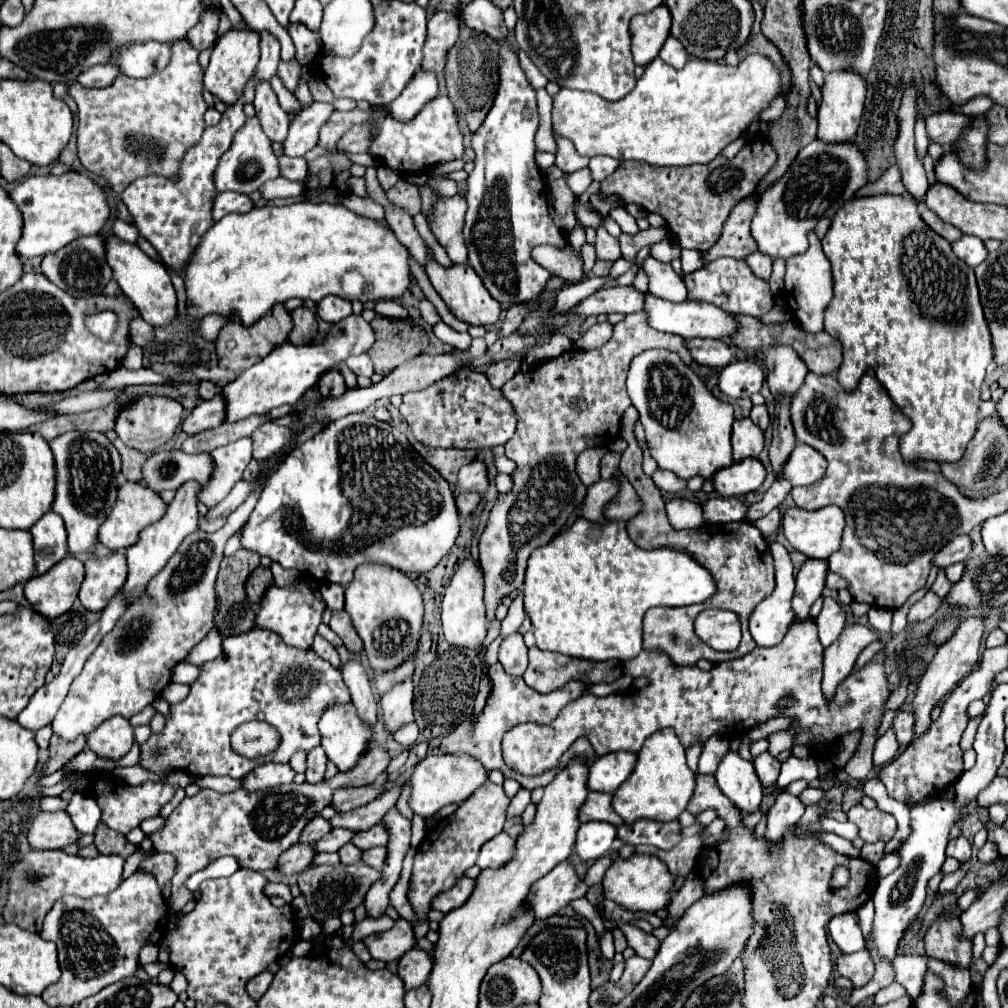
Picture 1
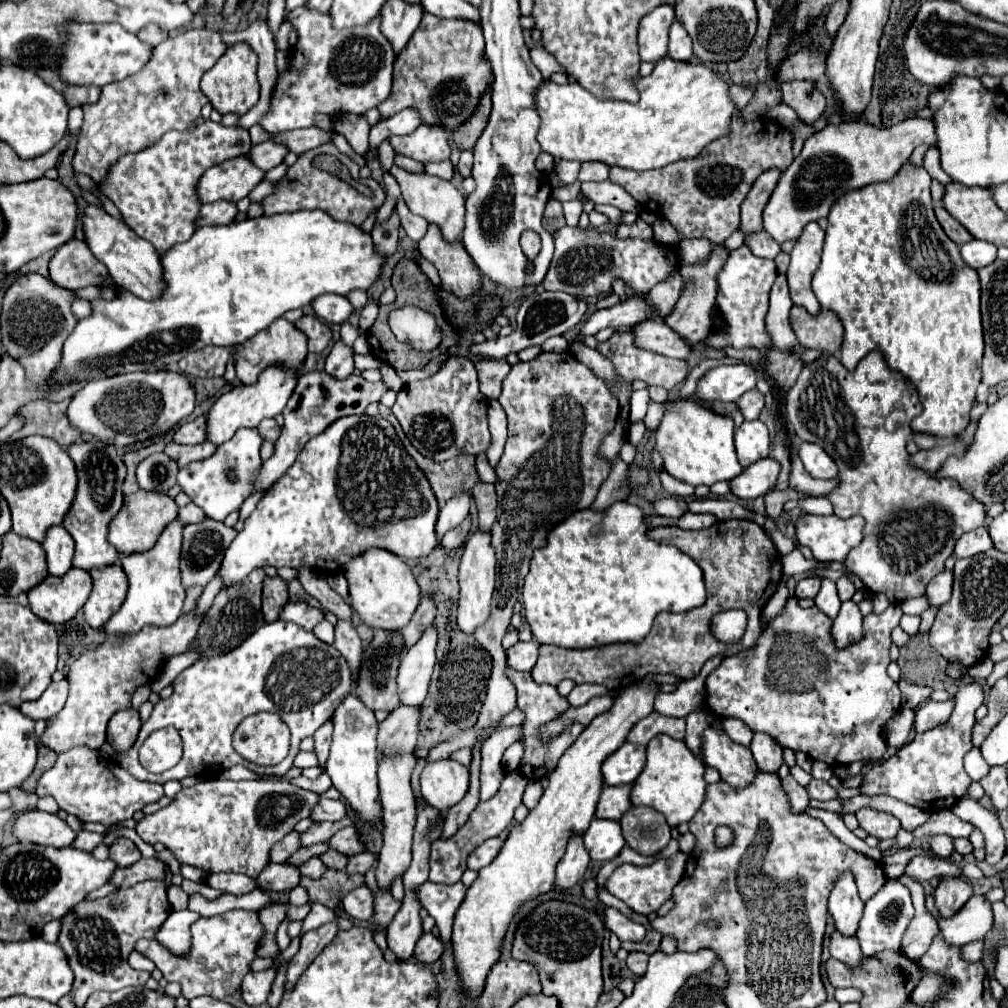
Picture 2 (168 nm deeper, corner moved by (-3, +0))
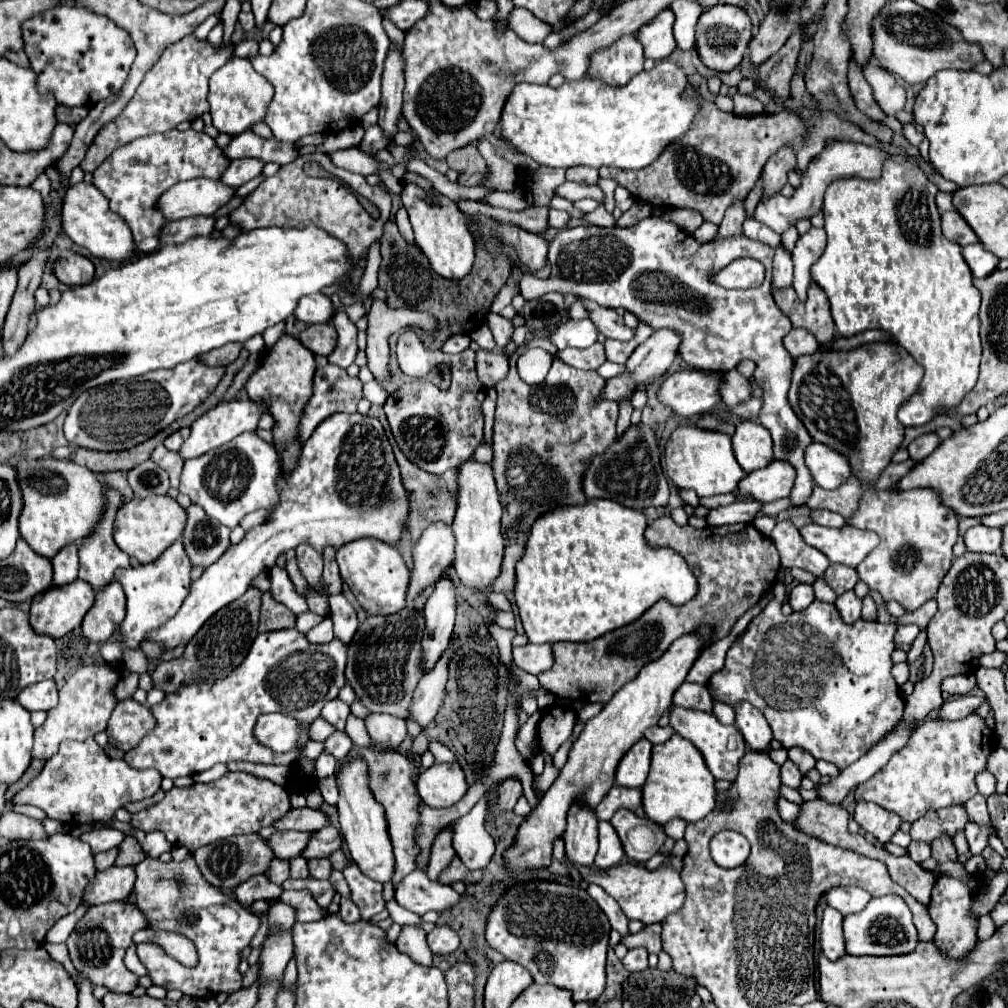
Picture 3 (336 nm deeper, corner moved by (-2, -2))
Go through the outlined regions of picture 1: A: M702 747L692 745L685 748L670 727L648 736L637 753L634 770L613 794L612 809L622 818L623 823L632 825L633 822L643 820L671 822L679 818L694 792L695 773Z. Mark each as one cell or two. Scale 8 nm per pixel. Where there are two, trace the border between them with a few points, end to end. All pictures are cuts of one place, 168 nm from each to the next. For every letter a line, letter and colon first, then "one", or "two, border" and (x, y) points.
A: two, border (685, 748), (687, 765), (694, 773)

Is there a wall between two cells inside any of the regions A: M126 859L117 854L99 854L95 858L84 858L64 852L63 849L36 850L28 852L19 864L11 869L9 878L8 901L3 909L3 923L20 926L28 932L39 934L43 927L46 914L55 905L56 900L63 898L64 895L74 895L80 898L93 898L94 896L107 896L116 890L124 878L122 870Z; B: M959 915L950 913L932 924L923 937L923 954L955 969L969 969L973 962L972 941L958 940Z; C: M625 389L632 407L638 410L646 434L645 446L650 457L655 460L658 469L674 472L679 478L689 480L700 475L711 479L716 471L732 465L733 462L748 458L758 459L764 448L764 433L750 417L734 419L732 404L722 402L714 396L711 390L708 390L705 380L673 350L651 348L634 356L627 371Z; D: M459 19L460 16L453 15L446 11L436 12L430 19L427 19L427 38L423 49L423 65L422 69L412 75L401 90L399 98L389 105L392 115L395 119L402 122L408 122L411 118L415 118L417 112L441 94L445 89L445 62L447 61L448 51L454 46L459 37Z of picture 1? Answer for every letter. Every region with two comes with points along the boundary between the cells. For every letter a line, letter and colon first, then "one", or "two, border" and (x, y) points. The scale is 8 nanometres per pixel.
A: one
B: one
C: two, border (735, 419), (732, 422), (730, 433), (733, 461)
D: two, border (422, 69), (430, 69), (436, 75), (438, 87), (441, 90)

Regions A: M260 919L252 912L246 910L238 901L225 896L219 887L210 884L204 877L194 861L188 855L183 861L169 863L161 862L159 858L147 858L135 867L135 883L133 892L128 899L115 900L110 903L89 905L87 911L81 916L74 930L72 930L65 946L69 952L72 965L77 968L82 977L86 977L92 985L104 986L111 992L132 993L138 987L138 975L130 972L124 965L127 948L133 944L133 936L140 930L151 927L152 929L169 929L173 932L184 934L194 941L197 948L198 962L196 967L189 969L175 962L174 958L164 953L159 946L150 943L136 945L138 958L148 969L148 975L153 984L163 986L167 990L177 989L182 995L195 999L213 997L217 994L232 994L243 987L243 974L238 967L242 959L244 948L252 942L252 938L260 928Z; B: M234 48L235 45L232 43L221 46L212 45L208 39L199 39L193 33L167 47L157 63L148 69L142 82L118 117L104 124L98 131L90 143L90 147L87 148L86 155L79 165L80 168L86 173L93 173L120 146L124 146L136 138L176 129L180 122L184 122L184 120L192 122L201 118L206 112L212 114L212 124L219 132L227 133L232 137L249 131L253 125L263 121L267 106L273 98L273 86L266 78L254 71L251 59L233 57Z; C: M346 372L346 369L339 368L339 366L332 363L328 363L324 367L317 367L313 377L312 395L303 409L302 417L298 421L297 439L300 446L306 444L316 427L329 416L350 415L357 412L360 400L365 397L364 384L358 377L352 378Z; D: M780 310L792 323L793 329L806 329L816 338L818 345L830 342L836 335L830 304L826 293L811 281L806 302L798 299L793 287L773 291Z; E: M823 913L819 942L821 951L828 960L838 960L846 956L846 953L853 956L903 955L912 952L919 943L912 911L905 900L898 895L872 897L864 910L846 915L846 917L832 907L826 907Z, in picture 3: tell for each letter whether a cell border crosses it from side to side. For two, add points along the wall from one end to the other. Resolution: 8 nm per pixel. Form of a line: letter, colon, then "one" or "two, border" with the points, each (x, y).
A: two, border (126, 899), (136, 904), (145, 915), (149, 926)
B: two, border (233, 57), (226, 61), (208, 79), (206, 99), (209, 111)
C: one
D: one
E: two, border (843, 917), (842, 937), (845, 940), (846, 952)

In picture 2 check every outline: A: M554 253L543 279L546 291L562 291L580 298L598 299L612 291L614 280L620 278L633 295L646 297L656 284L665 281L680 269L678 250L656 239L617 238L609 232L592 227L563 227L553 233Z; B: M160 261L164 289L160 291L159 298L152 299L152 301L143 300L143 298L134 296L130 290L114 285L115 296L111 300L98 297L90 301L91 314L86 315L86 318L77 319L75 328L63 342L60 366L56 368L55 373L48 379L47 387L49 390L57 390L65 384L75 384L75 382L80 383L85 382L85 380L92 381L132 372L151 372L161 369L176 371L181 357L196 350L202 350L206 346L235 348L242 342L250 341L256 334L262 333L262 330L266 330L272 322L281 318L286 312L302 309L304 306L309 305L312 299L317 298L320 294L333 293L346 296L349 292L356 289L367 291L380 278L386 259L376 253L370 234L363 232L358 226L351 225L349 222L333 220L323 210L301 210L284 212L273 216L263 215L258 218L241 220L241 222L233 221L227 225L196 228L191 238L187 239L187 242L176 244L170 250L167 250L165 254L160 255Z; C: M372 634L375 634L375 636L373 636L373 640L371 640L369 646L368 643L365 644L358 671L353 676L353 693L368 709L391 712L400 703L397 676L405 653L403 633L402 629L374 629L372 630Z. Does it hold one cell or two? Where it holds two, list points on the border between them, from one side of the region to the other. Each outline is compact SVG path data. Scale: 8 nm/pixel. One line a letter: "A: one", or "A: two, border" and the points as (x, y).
A: one
B: one
C: one

